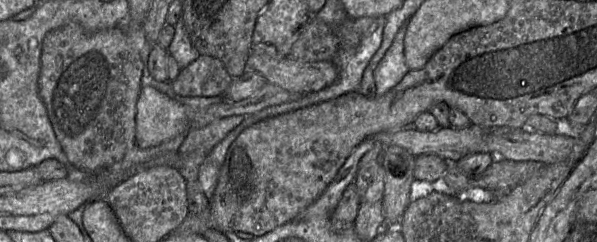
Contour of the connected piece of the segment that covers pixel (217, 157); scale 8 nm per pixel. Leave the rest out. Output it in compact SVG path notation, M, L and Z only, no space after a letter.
M241 123L214 147L199 167L198 181L203 193L209 201L212 199L216 189L226 152L243 130L244 126Z

